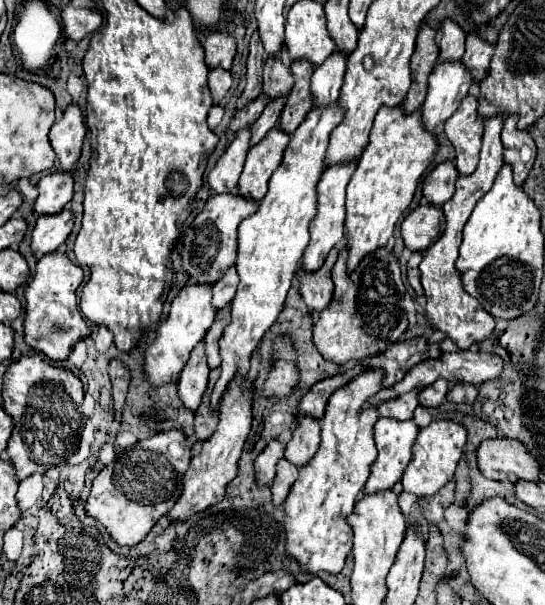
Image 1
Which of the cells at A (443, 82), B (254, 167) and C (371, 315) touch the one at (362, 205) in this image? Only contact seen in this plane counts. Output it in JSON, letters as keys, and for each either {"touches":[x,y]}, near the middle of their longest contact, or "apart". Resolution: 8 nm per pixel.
{"A":{"touches":[422,124]},"B":"apart","C":{"touches":[361,261]}}

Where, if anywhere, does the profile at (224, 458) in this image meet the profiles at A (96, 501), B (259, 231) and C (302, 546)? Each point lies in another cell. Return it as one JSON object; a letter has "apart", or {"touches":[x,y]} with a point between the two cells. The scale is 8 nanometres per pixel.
{"A":{"touches":[182,485]},"B":{"touches":[221,397]},"C":"apart"}

